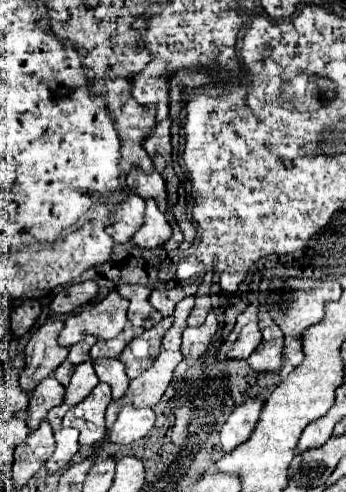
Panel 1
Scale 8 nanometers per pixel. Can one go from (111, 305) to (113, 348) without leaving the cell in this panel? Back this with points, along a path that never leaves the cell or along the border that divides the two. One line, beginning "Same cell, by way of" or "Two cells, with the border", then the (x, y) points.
Two cells, with the border (97, 339), (110, 340), (114, 337), (117, 337), (124, 330), (124, 327), (128, 323)

